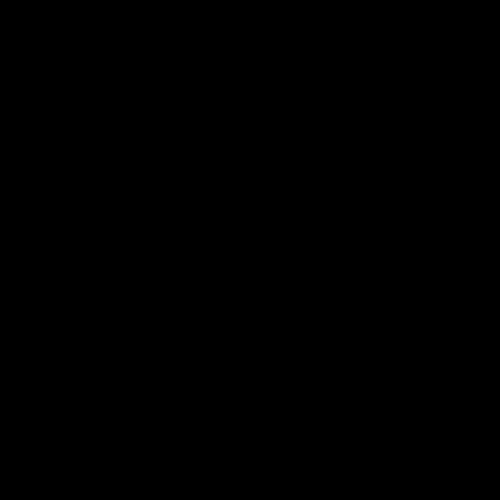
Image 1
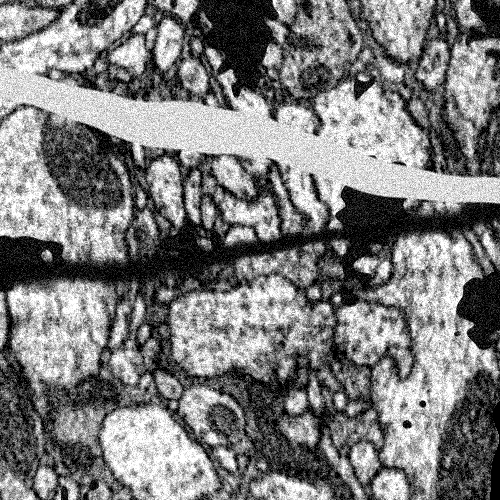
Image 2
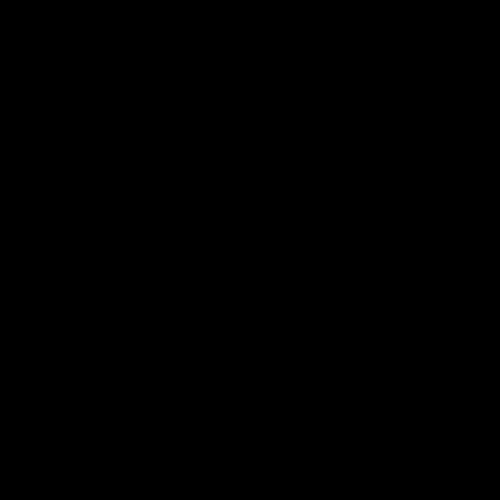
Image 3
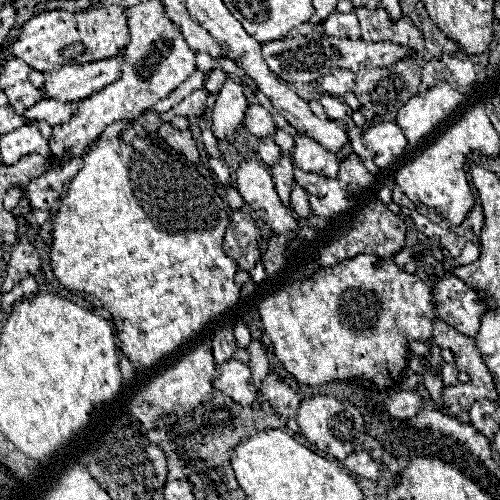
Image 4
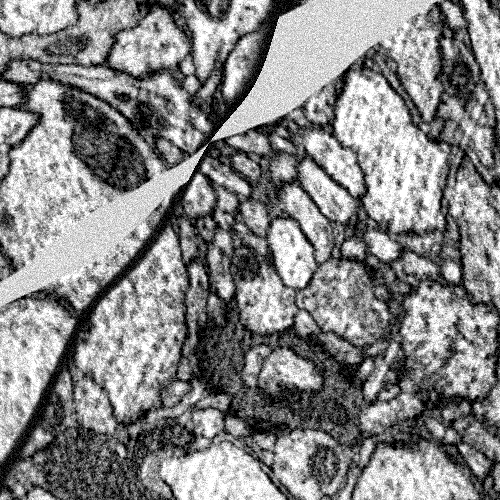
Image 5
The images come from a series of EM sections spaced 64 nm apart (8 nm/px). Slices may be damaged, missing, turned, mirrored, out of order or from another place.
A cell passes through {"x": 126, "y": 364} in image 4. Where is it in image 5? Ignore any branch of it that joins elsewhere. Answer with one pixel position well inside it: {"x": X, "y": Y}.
{"x": 92, "y": 409}

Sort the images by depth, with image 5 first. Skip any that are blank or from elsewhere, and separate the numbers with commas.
5, 2, 4

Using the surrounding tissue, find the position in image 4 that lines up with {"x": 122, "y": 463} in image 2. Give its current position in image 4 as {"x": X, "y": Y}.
{"x": 251, "y": 486}

